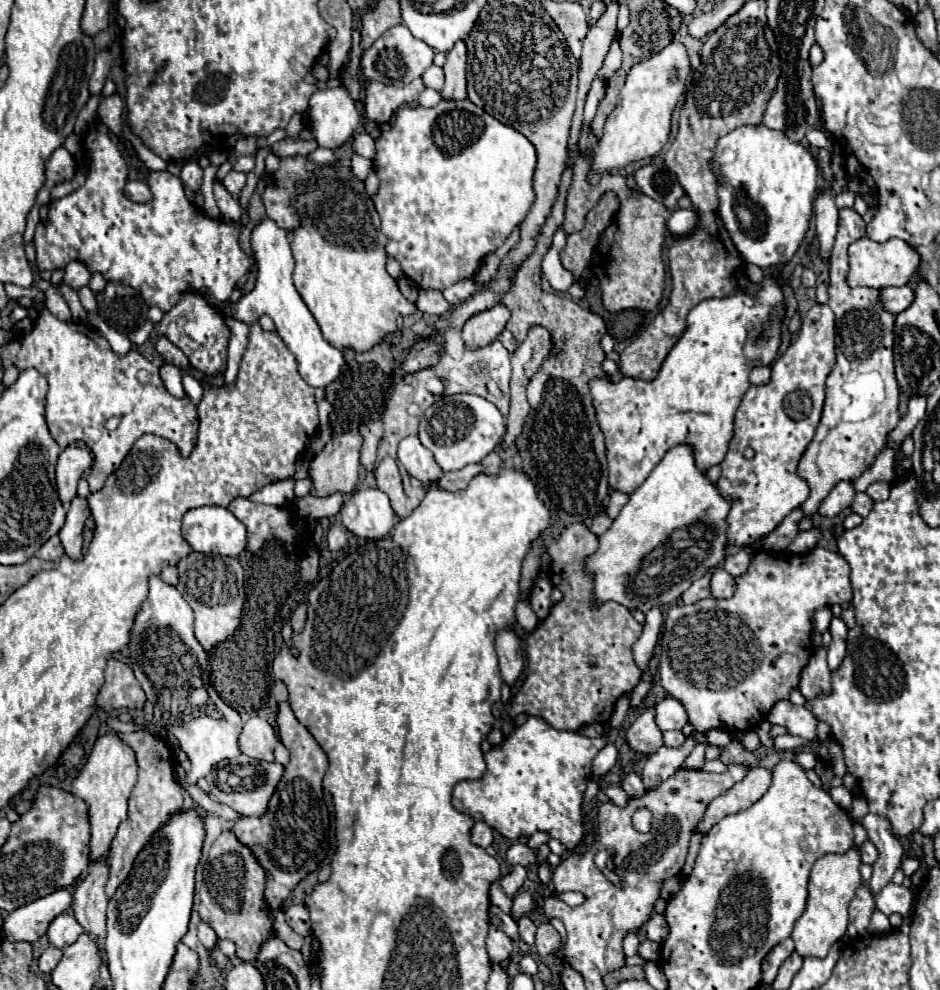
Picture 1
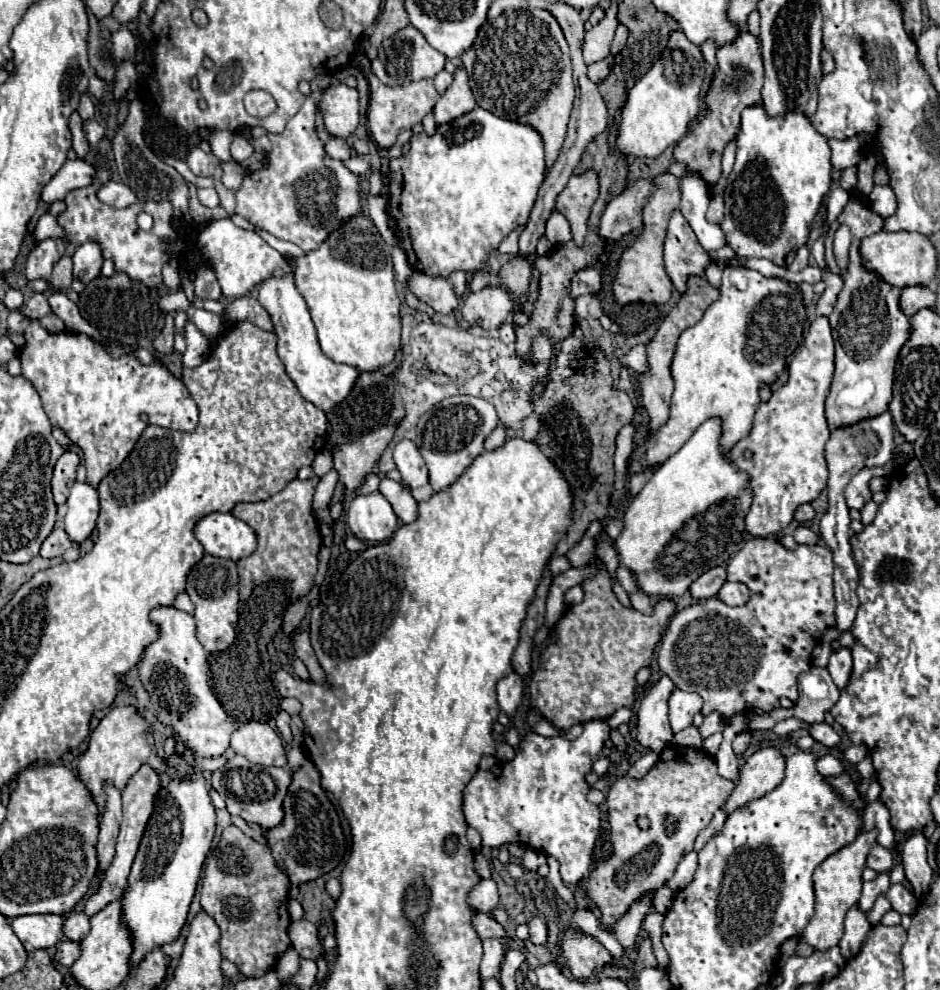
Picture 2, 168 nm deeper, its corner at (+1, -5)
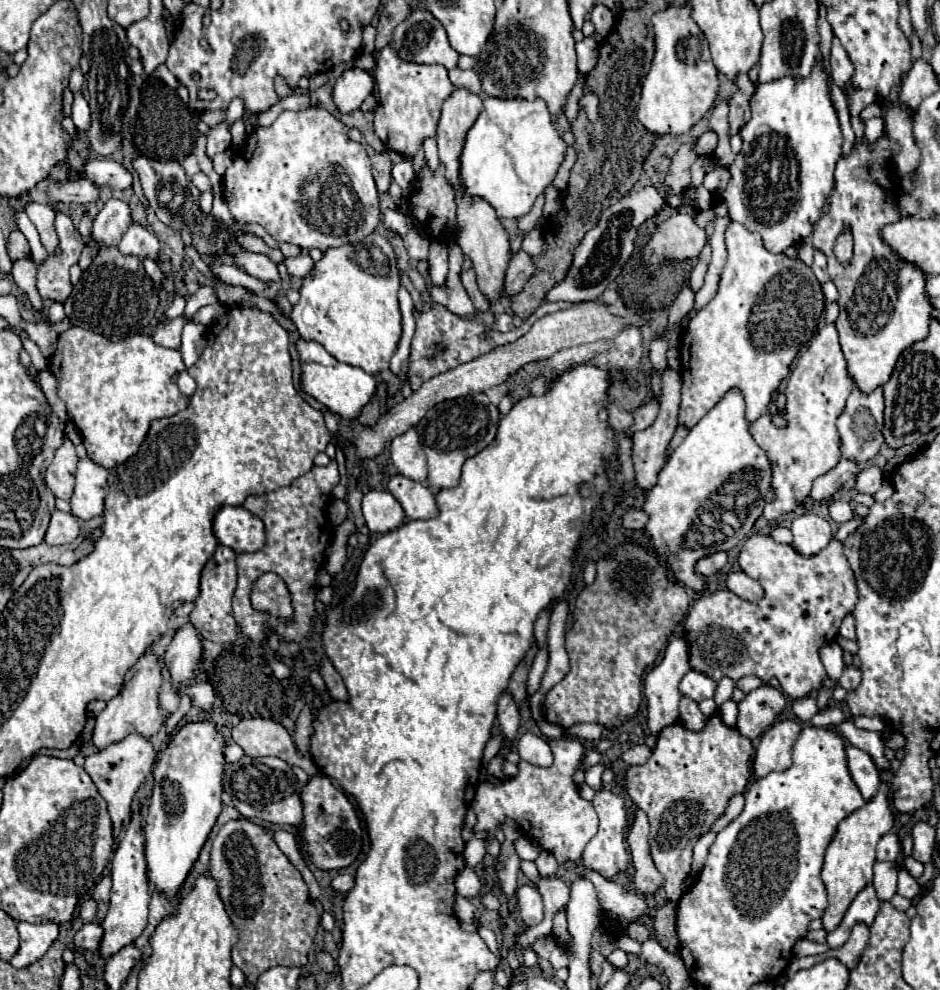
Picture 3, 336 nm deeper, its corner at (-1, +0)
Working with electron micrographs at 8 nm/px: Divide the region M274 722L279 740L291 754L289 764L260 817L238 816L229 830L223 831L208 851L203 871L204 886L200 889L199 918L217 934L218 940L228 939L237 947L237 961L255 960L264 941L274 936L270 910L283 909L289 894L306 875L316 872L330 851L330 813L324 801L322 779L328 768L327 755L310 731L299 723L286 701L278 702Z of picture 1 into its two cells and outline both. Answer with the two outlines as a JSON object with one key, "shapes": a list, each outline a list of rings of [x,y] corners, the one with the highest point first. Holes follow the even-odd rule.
{"shapes":[[[[286,701],[278,702],[274,722],[279,740],[291,754],[289,764],[260,817],[238,816],[230,831],[239,843],[250,848],[266,872],[264,898],[270,910],[283,909],[289,894],[306,875],[316,872],[330,851],[330,813],[324,801],[322,779],[328,768],[327,755],[310,731],[299,723]]],[[[225,830],[213,842],[203,871],[204,886],[200,889],[199,918],[217,934],[237,947],[237,961],[255,960],[264,941],[274,936],[270,908],[264,898],[266,872],[250,848],[239,843],[232,831]]]]}

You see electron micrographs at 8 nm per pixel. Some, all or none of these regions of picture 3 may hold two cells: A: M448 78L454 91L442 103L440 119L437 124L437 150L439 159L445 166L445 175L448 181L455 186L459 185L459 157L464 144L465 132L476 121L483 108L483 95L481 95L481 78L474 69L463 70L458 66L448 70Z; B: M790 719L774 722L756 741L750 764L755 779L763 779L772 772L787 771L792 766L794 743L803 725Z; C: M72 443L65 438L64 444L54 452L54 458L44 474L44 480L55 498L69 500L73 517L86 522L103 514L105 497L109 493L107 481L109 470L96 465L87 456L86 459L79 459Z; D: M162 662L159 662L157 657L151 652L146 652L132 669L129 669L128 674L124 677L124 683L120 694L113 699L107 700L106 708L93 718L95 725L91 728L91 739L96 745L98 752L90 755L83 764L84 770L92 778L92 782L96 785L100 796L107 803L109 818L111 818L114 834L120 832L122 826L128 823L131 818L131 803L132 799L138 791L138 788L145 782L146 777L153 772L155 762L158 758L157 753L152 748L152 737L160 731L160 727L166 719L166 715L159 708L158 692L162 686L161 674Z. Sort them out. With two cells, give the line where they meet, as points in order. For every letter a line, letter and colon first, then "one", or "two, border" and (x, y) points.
A: two, border (454, 88), (456, 86), (463, 86), (480, 94)
B: one
C: two, border (79, 459), (76, 463), (74, 483), (69, 500)
D: two, border (150, 740), (141, 734), (132, 733), (98, 751)

